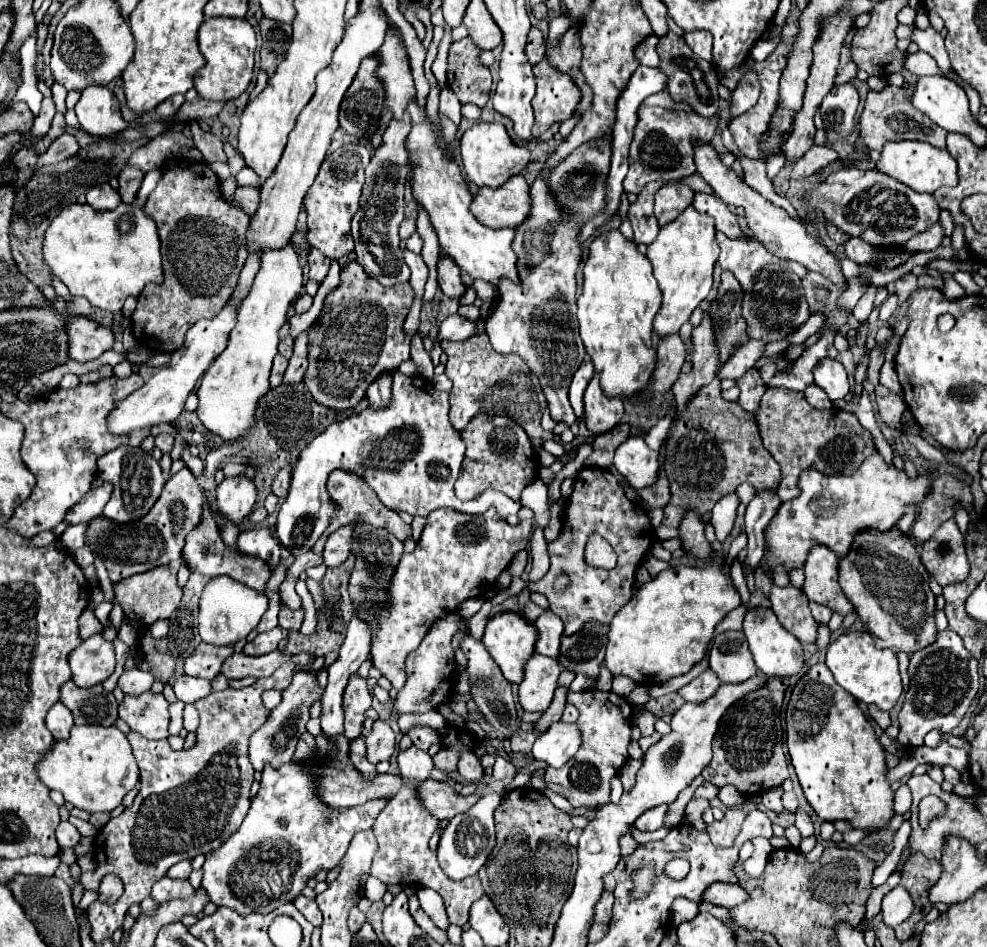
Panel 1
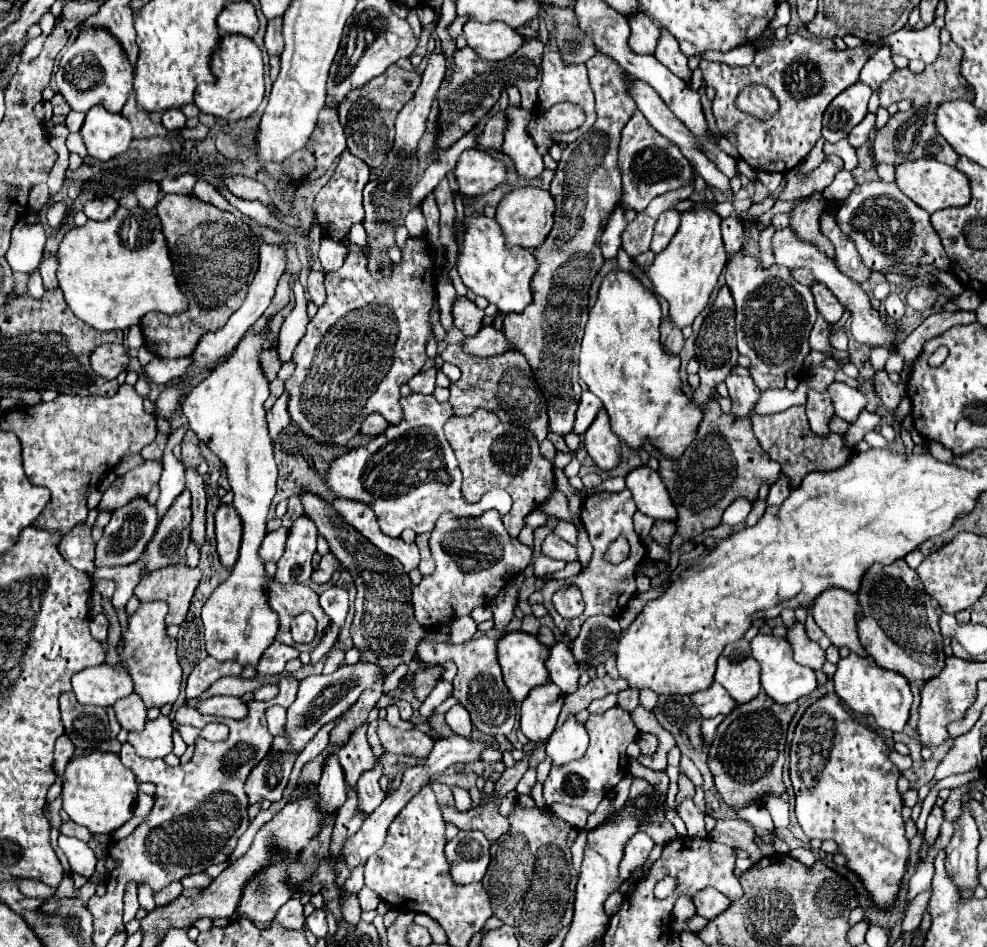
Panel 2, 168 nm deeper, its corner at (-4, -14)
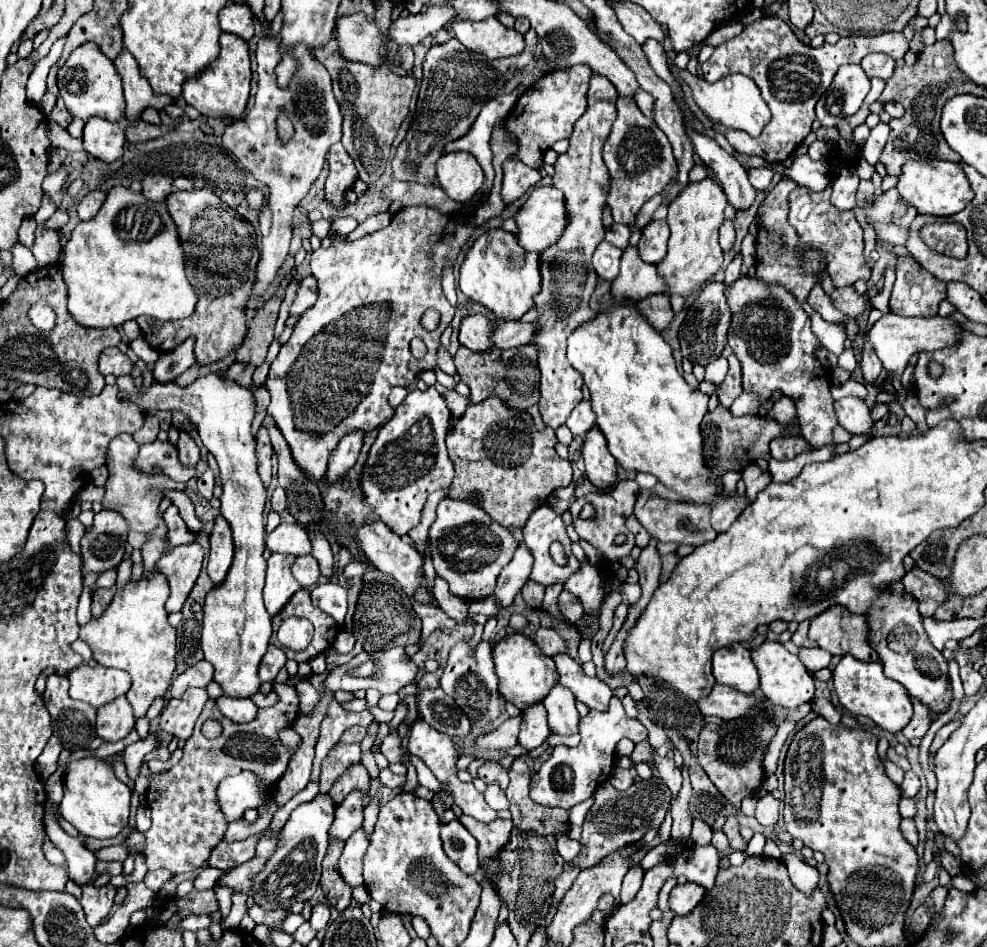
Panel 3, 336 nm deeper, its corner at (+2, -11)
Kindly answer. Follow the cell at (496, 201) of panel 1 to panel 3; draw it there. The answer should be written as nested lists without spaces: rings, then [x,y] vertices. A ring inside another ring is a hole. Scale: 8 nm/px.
[[[536,187],[530,193],[526,205],[514,215],[514,219],[516,219],[516,225],[520,229],[518,241],[524,243],[528,251],[542,253],[544,249],[554,245],[562,237],[562,233],[568,225],[568,213],[564,207],[564,193],[554,189],[554,187]]]

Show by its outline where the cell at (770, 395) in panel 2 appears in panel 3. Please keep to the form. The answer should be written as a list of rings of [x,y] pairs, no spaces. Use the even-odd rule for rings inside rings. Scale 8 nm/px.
[[[742,393],[732,405],[730,405],[730,413],[734,417],[742,417],[742,415],[756,415],[760,407],[760,401],[756,401],[756,397],[752,397],[752,393]]]

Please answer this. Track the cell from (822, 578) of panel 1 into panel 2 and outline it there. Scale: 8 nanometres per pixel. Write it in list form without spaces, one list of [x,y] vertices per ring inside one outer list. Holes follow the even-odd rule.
[[[832,586],[814,600],[810,610],[816,624],[824,630],[834,646],[848,646],[852,652],[866,656],[866,650],[862,648],[856,630],[856,594]]]

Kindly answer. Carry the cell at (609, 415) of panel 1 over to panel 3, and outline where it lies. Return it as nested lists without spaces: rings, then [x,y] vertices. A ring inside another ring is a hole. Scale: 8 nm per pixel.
[[[592,429],[582,445],[582,459],[586,463],[586,477],[596,489],[610,489],[616,485],[616,459],[608,453],[604,435],[600,429]]]

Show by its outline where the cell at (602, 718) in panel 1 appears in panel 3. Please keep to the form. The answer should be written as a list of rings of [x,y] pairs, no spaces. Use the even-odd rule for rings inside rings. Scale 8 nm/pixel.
[[[612,697],[612,705],[608,711],[604,711],[604,713],[590,711],[586,717],[582,717],[578,723],[578,733],[580,733],[580,743],[576,747],[564,747],[564,745],[554,747],[552,755],[532,775],[530,797],[536,803],[570,809],[570,807],[586,801],[604,781],[608,781],[608,777],[614,769],[614,763],[616,763],[614,749],[616,749],[618,741],[626,737],[634,743],[640,743],[648,737],[646,727],[640,721],[630,719],[626,715],[618,697]]]

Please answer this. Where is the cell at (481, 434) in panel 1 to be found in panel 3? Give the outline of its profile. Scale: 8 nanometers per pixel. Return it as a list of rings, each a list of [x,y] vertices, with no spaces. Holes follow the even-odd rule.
[[[488,397],[476,405],[468,405],[466,413],[456,423],[456,429],[446,437],[448,455],[454,463],[454,479],[452,479],[452,489],[448,497],[458,501],[468,501],[472,495],[478,495],[478,501],[480,501],[478,505],[494,521],[504,525],[520,543],[522,527],[528,521],[530,513],[538,509],[542,503],[546,503],[556,489],[568,487],[572,481],[572,465],[556,455],[554,451],[556,443],[558,439],[550,427],[544,427],[542,431],[538,431],[528,411],[512,409],[498,397]]]

